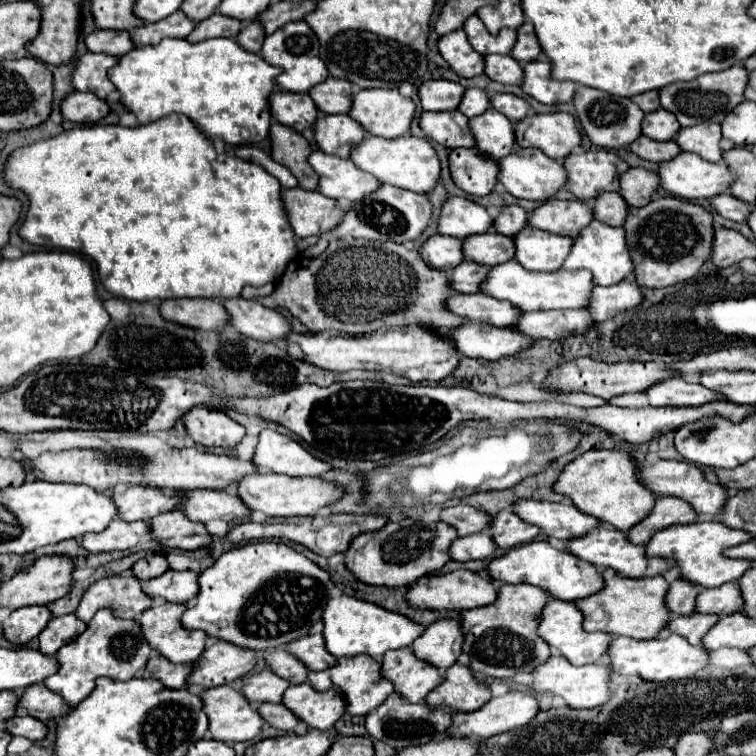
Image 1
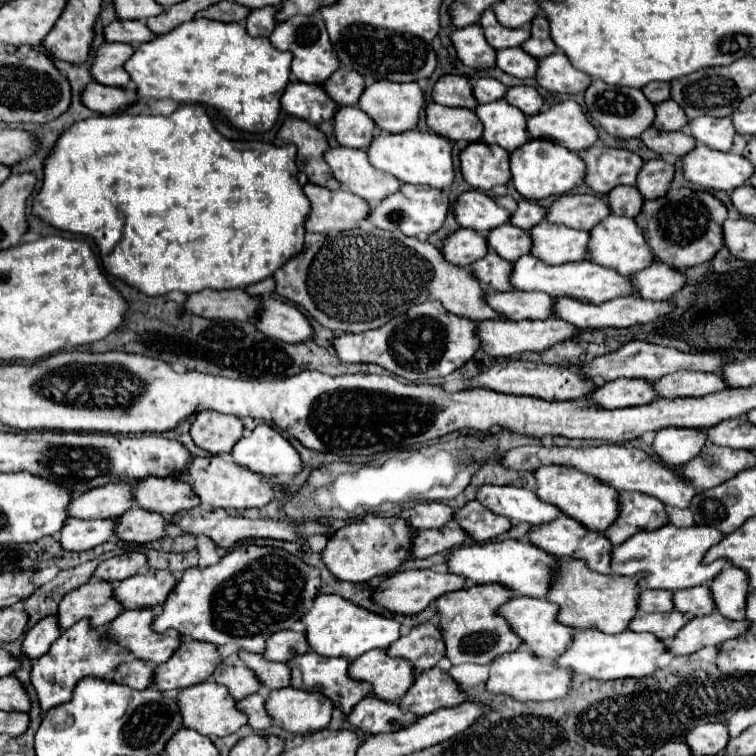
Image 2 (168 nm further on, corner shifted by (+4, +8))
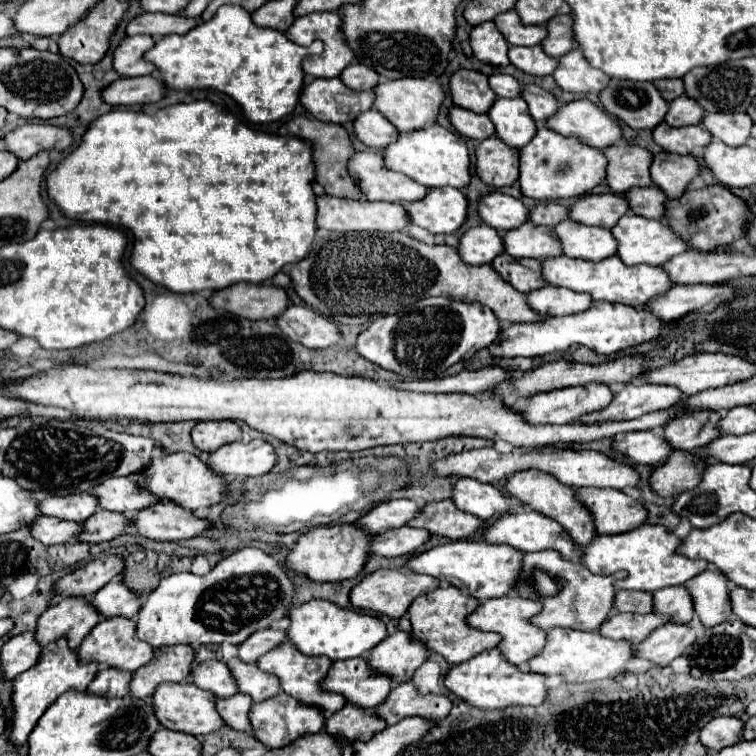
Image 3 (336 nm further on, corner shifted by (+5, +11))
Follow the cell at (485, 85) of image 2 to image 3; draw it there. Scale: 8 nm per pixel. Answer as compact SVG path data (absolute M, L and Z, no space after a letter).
M493 74L489 76L489 84L491 88L497 92L497 96L503 98L515 98L521 94L521 82L509 74Z

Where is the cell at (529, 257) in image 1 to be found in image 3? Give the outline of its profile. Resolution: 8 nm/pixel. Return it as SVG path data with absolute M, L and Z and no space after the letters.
M563 220L553 230L557 232L557 238L563 244L565 256L571 258L597 262L597 260L605 260L607 256L613 256L619 246L611 230L585 226L573 220Z

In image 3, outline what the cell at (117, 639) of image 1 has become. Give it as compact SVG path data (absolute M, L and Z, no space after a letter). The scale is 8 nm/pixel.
M55 640L47 648L43 648L37 664L13 680L11 688L13 720L11 720L9 742L13 746L23 746L27 742L27 736L35 728L37 720L41 718L41 714L49 708L49 704L53 704L67 690L77 690L77 692L87 690L87 684L95 678L95 674L97 674L97 664L79 664L75 652L67 648L67 640Z

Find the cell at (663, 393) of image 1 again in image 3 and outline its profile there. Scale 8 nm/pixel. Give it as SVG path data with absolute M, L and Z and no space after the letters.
M587 384L535 394L517 412L529 424L567 424L583 416L583 412L607 406L611 398L613 390L607 384Z

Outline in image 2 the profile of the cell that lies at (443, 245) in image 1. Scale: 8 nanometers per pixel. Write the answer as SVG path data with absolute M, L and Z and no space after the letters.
M458 229L450 233L448 237L442 239L442 255L446 261L466 267L480 259L482 255L488 253L486 239L478 231L468 231L468 229Z

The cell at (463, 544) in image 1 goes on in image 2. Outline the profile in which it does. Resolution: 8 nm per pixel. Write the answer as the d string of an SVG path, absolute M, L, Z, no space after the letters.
M450 525L440 527L440 529L420 531L418 537L414 539L412 557L414 559L426 559L430 555L444 553L444 551L450 551L454 547L462 547L468 539L470 539L470 535L464 529L450 527Z

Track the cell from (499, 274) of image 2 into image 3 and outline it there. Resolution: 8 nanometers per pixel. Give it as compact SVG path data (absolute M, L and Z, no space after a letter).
M503 252L491 266L503 276L503 280L507 280L515 288L519 288L519 292L529 294L537 288L547 286L545 278L541 276L541 260L535 260L535 258L517 260Z

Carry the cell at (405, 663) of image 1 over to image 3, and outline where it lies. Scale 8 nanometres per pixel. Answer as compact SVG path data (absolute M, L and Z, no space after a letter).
M365 658L355 660L339 660L327 672L321 682L325 692L337 692L345 698L345 702L375 710L391 692L391 680L383 674L377 674L369 668Z

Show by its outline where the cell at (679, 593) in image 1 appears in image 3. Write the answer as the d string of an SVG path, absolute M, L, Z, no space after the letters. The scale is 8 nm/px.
M617 592L613 604L615 604L617 612L647 614L647 612L651 612L651 594L647 594L647 592Z

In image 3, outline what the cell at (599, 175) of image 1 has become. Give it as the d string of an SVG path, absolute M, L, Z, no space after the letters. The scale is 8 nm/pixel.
M613 144L605 148L603 154L609 160L607 168L607 184L617 192L625 194L637 186L653 186L649 176L649 166L653 162L653 154L641 146L633 144Z

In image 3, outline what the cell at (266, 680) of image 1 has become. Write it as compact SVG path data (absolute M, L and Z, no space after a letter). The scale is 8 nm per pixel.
M205 660L197 664L191 670L193 684L197 688L213 692L217 698L229 698L235 692L235 680L231 680L231 674L227 672L225 664L219 660Z

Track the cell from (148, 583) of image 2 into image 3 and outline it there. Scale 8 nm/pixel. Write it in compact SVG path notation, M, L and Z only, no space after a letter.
M113 580L107 586L103 586L95 596L89 598L89 604L103 618L113 618L113 616L133 618L135 612L139 610L139 598L131 596L131 592L123 588L121 580Z

